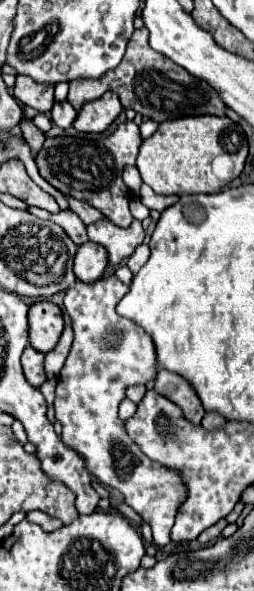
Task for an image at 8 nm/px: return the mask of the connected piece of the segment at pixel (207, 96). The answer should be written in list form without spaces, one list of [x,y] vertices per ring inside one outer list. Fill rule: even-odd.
[[[145,28],[133,32],[125,58],[115,70],[109,70],[109,74],[105,74],[105,78],[99,78],[97,82],[73,82],[73,86],[69,86],[67,100],[79,112],[83,104],[101,98],[109,90],[119,94],[123,108],[131,108],[137,114],[159,124],[165,120],[185,118],[191,114],[225,116],[225,110],[227,110],[227,106],[219,98],[219,92],[213,86],[209,86],[209,82],[191,76],[187,70],[181,70],[181,66],[173,66],[173,62],[169,62],[169,58],[165,58],[163,54],[157,54],[147,44]]]

